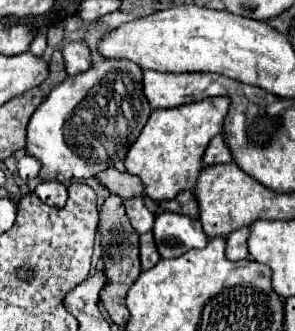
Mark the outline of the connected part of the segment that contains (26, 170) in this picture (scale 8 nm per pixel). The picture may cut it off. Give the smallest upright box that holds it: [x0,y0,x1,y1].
[16,155,40,181]

